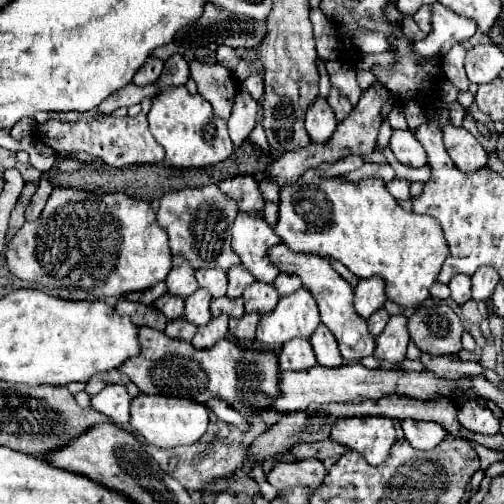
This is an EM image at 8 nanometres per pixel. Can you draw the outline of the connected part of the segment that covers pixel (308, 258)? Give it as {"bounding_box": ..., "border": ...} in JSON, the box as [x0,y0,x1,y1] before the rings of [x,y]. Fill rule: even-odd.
{"bounding_box":[268,244,374,362],"border":[[[278,244],[268,248],[268,258],[272,260],[272,264],[284,272],[284,274],[296,274],[300,276],[304,288],[314,296],[314,300],[318,302],[320,308],[320,318],[322,322],[332,330],[332,334],[338,340],[340,352],[344,356],[346,362],[350,360],[362,360],[364,356],[370,356],[374,350],[374,338],[368,334],[366,328],[366,320],[362,320],[358,314],[354,314],[352,310],[352,288],[350,284],[328,264],[326,258],[320,258],[316,254],[296,254],[292,250],[288,250],[288,246]]]}

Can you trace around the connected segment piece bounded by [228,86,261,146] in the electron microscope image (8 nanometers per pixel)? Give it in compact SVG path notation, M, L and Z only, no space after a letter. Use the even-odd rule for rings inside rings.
M242 86L240 92L236 94L236 106L232 108L232 116L228 120L228 132L234 146L240 146L248 138L248 134L252 132L252 126L256 126L258 122L260 108L259 103Z

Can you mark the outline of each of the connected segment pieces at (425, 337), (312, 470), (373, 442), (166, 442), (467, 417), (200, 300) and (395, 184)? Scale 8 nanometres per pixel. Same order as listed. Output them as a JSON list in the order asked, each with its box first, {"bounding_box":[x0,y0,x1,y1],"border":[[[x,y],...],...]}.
[{"bounding_box":[408,302,462,356],"border":[[[444,302],[422,306],[408,318],[410,340],[416,342],[420,352],[430,356],[444,356],[462,350],[462,322],[456,312]]]},{"bounding_box":[266,458,326,490],"border":[[[308,458],[308,460],[298,460],[298,462],[278,462],[266,474],[266,480],[278,490],[286,490],[292,486],[318,488],[324,476],[326,476],[324,464],[316,458]]]},{"bounding_box":[330,416,396,466],"border":[[[358,416],[356,420],[336,422],[330,440],[356,450],[368,464],[380,466],[386,462],[396,434],[392,420],[386,416]]]},{"bounding_box":[130,394,210,448],"border":[[[140,394],[132,400],[130,406],[130,424],[144,438],[146,444],[156,448],[176,448],[194,444],[206,432],[210,410],[206,404],[192,402],[186,398],[168,398],[168,396],[146,396]]]},{"bounding_box":[460,402,500,434],"border":[[[466,402],[460,408],[460,424],[480,434],[496,434],[500,430],[500,422],[494,420],[492,412],[488,408],[478,406],[476,402]]]},{"bounding_box":[184,290,210,326],"border":[[[196,290],[192,296],[186,298],[186,310],[184,310],[184,318],[188,318],[188,322],[196,324],[196,326],[206,326],[210,322],[210,294],[206,290]]]},{"bounding_box":[386,178,410,202],"border":[[[394,178],[390,184],[386,184],[386,188],[388,188],[388,192],[390,192],[398,202],[410,198],[410,182],[408,182],[408,180],[398,180],[398,178]]]}]

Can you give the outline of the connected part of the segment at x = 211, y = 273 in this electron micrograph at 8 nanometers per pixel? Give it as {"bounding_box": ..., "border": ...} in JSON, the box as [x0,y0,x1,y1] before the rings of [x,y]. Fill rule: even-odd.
{"bounding_box":[196,270,226,298],"border":[[[196,270],[196,280],[200,288],[206,288],[212,298],[222,298],[226,294],[226,272],[224,270]]]}

